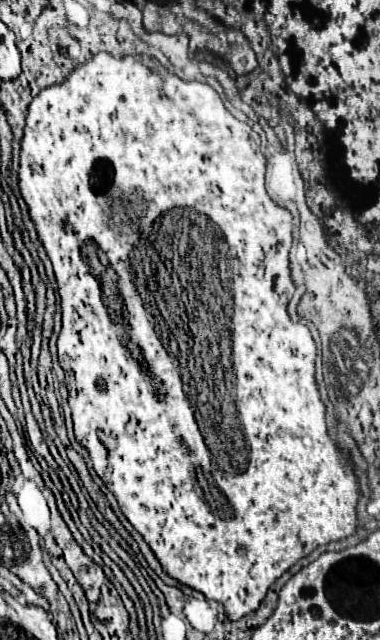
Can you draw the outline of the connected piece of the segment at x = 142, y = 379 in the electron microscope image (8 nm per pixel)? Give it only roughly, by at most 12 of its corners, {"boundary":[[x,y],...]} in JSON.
{"boundary":[[28,107],[76,439],[236,621],[354,533],[250,125]]}

